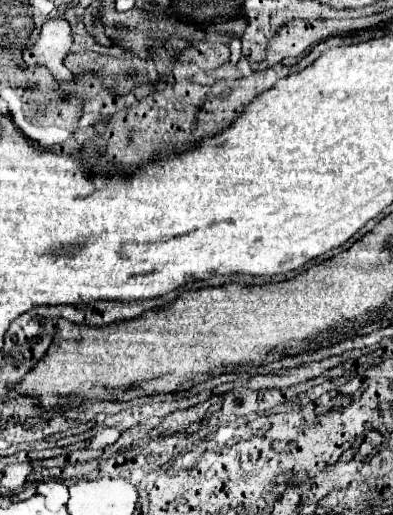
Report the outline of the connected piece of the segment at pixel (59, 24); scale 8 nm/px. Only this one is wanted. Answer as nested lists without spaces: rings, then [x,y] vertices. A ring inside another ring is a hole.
[[[50,19],[44,23],[36,45],[24,51],[24,61],[28,65],[42,65],[50,69],[56,83],[72,83],[76,77],[64,67],[64,57],[70,47],[70,25],[62,19]]]

